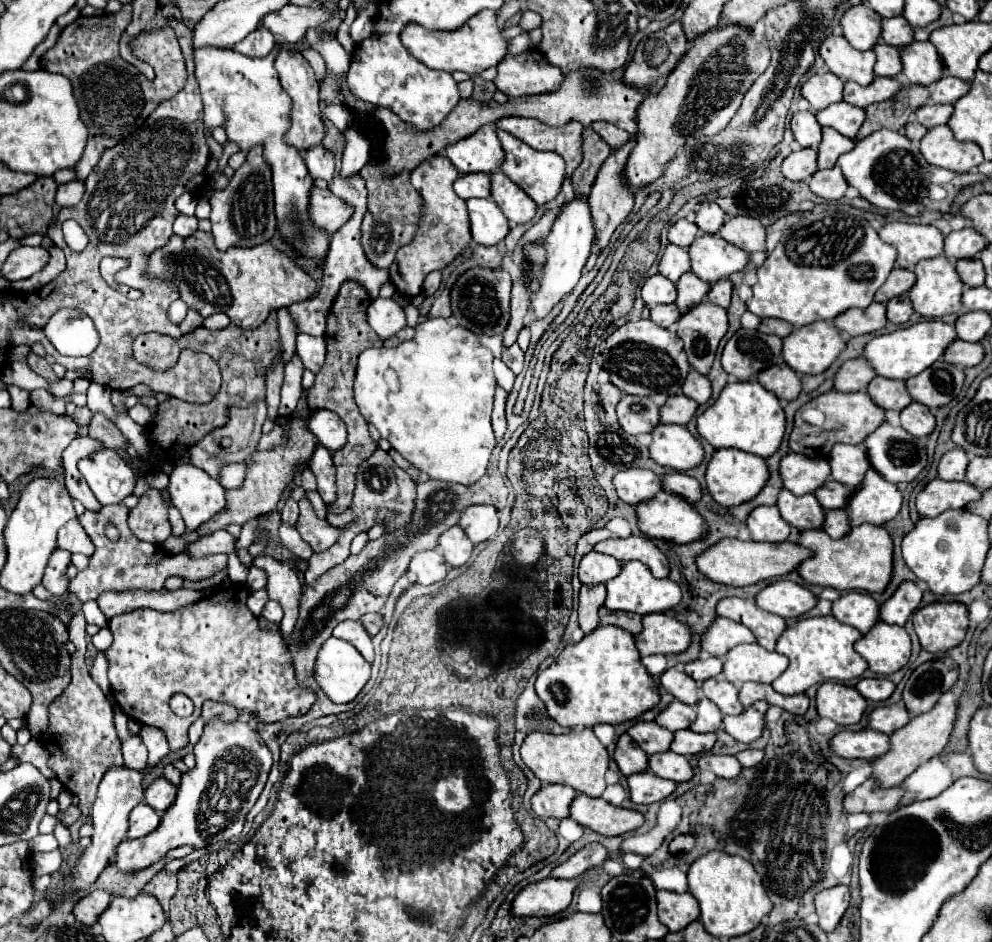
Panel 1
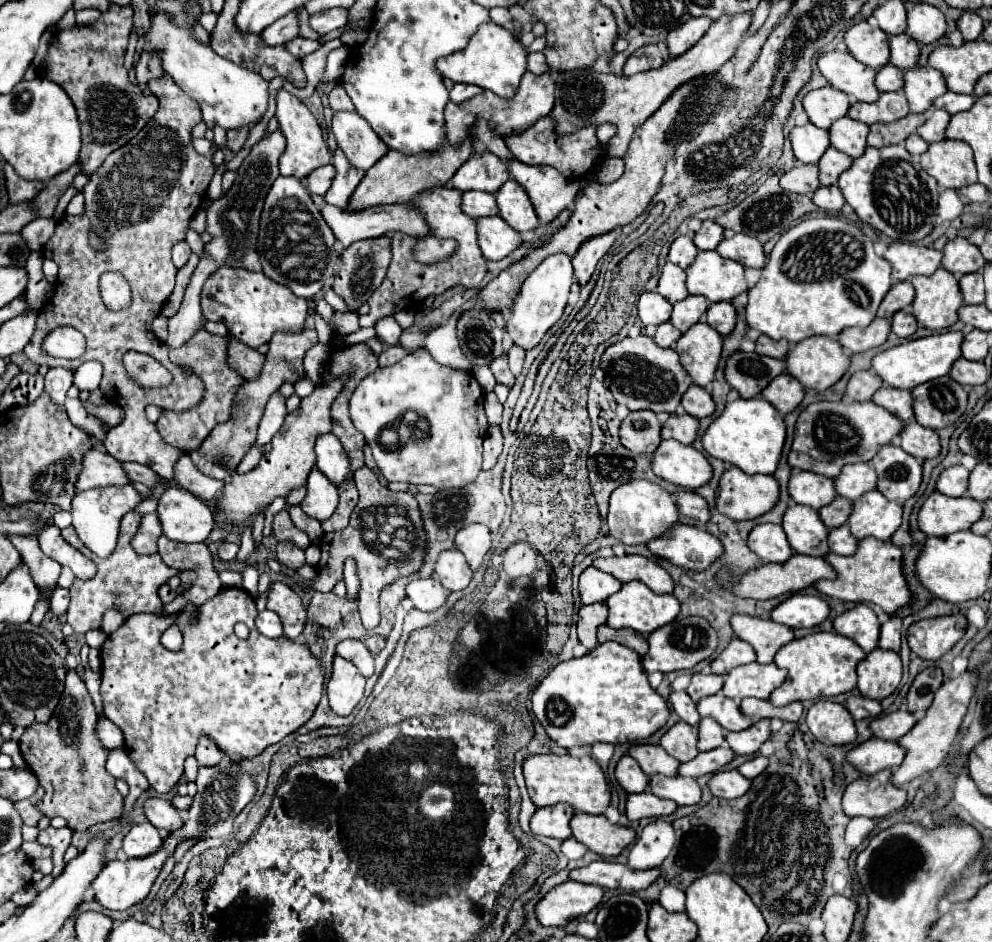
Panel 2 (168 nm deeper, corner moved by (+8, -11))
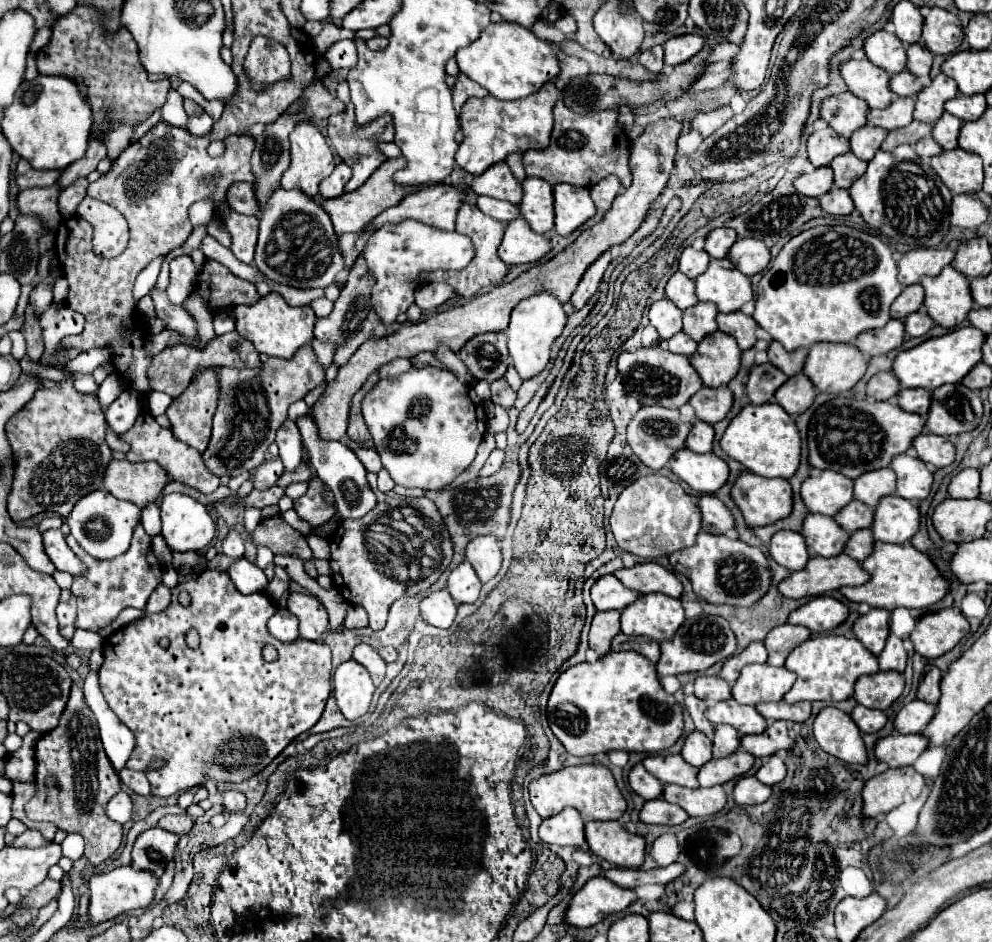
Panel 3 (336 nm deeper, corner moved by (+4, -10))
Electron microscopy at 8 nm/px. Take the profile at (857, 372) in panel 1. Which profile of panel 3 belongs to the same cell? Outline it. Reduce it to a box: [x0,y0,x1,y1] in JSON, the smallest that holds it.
[866,372,900,400]

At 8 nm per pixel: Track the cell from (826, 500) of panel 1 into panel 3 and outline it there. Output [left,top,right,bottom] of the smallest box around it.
[834,500,872,534]

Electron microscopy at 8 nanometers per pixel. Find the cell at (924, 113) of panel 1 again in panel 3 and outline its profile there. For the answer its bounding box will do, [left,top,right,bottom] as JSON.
[932,112,962,150]

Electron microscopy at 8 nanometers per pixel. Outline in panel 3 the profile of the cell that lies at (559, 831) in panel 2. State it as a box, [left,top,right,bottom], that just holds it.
[540,808,584,846]

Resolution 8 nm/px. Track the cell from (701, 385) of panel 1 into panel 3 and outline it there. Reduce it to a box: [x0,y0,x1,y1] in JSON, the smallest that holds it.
[690,386,732,424]

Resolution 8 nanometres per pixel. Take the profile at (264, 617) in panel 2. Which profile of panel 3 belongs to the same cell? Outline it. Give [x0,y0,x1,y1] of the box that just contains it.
[268,608,300,642]

